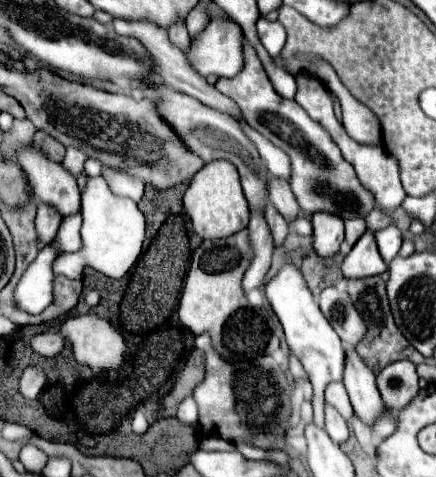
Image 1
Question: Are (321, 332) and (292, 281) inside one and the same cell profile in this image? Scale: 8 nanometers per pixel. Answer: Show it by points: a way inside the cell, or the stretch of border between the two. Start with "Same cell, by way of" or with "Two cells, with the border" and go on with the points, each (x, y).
Same cell, by way of (307, 332)

